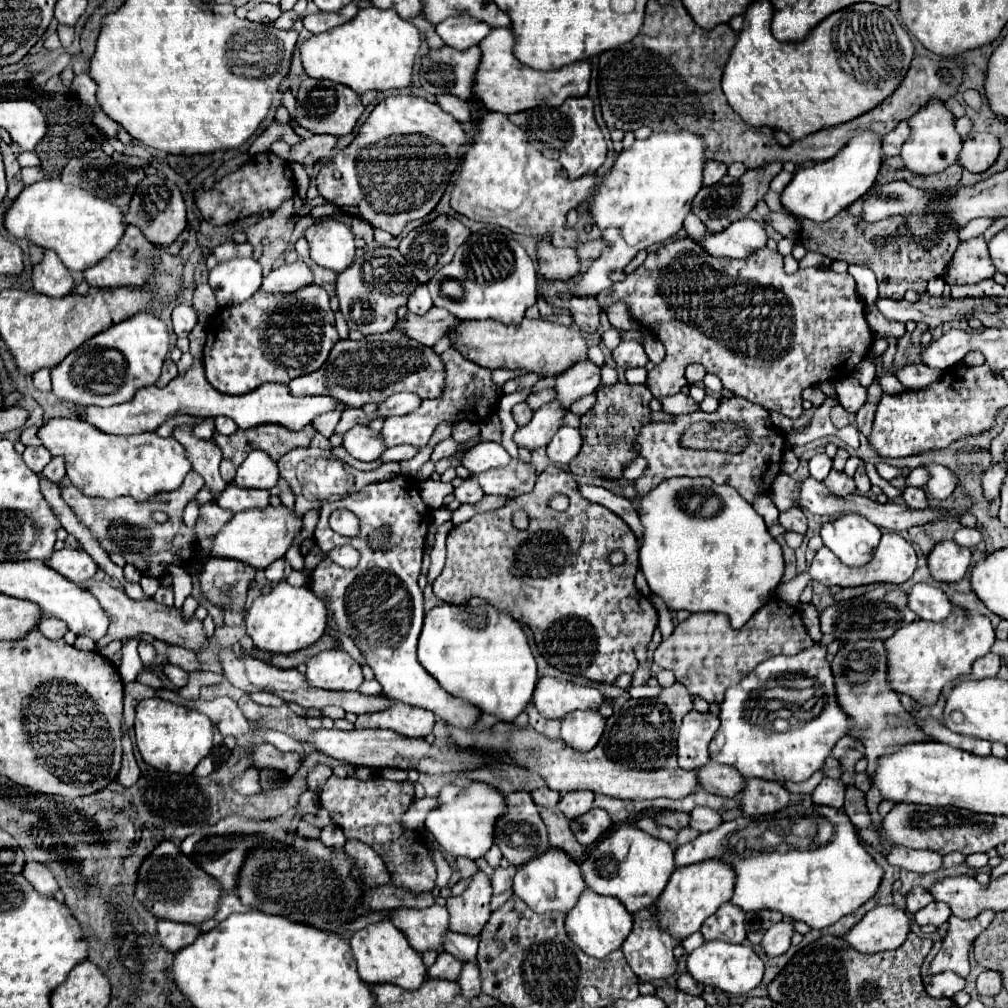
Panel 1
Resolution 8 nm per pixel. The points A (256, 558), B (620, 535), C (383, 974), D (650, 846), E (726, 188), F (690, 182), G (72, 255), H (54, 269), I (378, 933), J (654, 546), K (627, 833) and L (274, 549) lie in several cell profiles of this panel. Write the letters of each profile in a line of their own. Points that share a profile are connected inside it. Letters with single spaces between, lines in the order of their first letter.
A L
B
C I
D K
E
F
G
H
J

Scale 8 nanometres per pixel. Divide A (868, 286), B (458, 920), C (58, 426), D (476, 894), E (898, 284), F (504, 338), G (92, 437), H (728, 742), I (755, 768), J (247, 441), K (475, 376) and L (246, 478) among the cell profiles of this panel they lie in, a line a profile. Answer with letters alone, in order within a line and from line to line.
A
B D
C G
E
F
H I
J
K
L

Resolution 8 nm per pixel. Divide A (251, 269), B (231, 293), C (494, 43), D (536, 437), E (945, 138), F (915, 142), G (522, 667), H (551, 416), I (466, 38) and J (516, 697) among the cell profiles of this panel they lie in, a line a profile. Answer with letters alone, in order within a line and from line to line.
A B
C
D H
E F
G J
I

